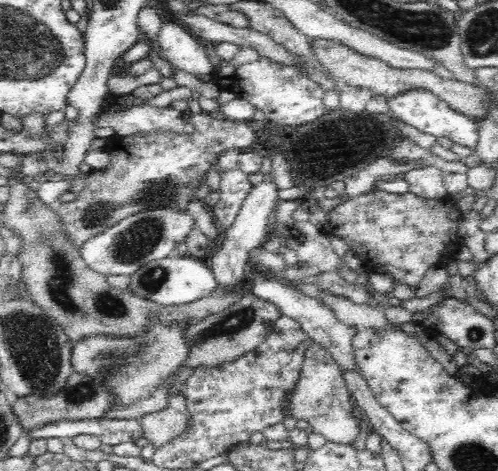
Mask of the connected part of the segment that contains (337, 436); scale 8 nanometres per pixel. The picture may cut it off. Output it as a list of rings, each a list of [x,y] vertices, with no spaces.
[[[313,342],[305,354],[296,388],[286,402],[286,412],[294,418],[308,421],[313,431],[322,434],[324,438],[347,443],[354,441],[360,432],[359,423],[352,413],[353,404],[354,400],[342,378],[339,364],[324,347]]]

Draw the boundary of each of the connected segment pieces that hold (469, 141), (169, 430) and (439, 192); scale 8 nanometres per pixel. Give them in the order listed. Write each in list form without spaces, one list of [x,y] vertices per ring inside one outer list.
[[[411,93],[389,100],[389,107],[392,109],[393,116],[411,124],[412,127],[418,129],[422,133],[430,134],[435,137],[444,136],[455,144],[466,146],[472,155],[479,154],[480,136],[477,124],[460,114],[448,109],[444,102],[438,100],[429,93]]]
[[[181,392],[171,393],[166,408],[149,413],[139,421],[141,437],[147,440],[154,450],[160,450],[185,432],[185,414],[188,410],[184,401]]]
[[[438,168],[410,169],[401,175],[416,196],[428,199],[447,198],[444,176]]]

